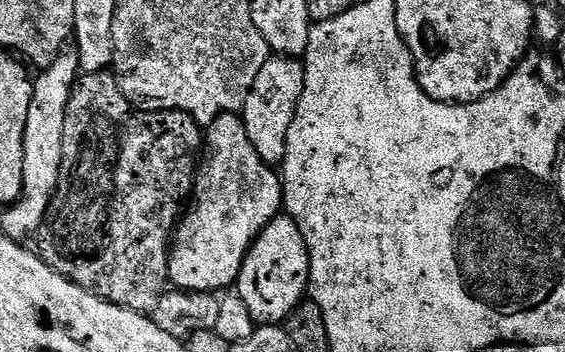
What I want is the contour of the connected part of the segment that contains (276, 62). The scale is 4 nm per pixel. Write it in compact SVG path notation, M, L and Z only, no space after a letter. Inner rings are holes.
M269 56L262 71L258 71L258 79L254 79L254 87L246 99L242 116L246 135L250 135L250 143L254 143L254 151L258 151L258 155L262 155L264 162L270 166L279 166L284 160L286 135L290 131L290 123L294 123L294 111L298 111L303 86L304 62L294 57Z

